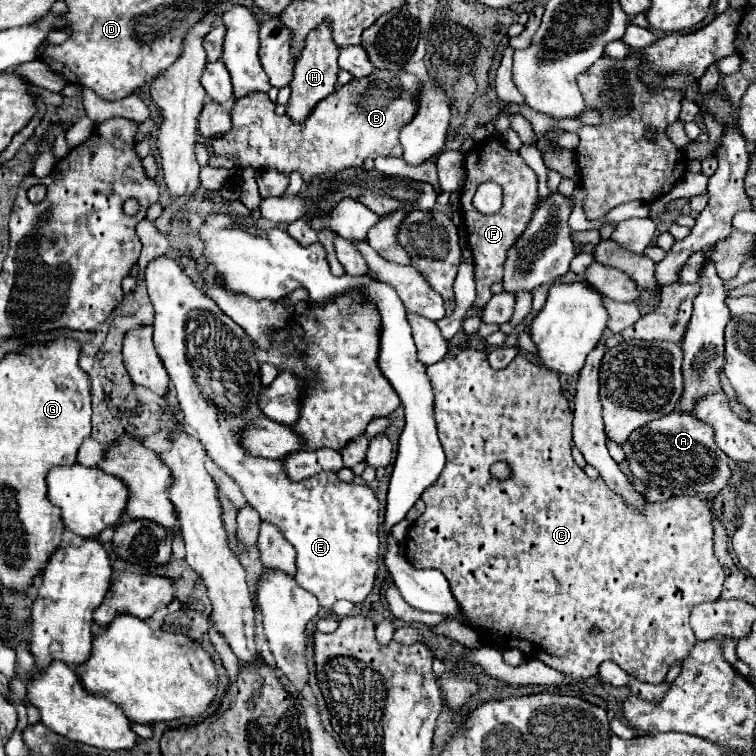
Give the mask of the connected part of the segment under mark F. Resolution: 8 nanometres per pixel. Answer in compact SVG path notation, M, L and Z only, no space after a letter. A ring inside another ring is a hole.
M498 138L478 142L466 156L466 184L460 194L460 204L464 210L464 224L468 230L468 244L474 260L474 280L476 280L476 300L472 310L480 312L492 298L490 286L500 282L504 276L504 262L508 250L516 244L536 210L538 202L538 178L532 168L526 166L518 152L510 152ZM482 182L496 182L504 190L502 208L496 214L482 214L472 206L472 196Z

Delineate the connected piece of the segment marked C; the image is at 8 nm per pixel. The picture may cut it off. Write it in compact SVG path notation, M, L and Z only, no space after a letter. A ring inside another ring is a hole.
M462 350L460 354L452 358L444 358L438 364L432 364L426 368L434 396L436 396L436 424L438 424L438 436L446 454L446 466L440 474L440 478L422 494L422 500L426 502L426 512L408 528L406 540L404 540L404 552L410 564L416 568L436 568L440 570L446 580L450 582L452 596L458 602L460 608L460 622L480 634L484 644L496 646L496 648L516 648L520 650L526 660L540 660L546 666L558 670L564 674L562 686L574 686L578 682L584 682L598 674L598 666L604 660L616 662L626 674L640 682L648 684L660 684L664 682L668 668L684 660L692 646L696 644L696 638L690 628L690 612L700 602L710 602L720 598L720 588L724 582L724 572L720 568L720 562L714 556L712 548L712 534L714 534L714 514L706 500L698 496L672 496L662 502L646 504L642 510L636 510L634 506L628 506L616 492L612 492L604 480L592 480L588 478L580 466L572 460L570 444L572 444L572 410L568 400L562 396L562 386L558 376L554 376L548 370L542 370L542 366L528 362L524 356L516 356L508 368L504 370L492 370L486 352L480 350ZM494 462L508 462L512 466L512 478L510 480L496 480L490 476L490 466Z

